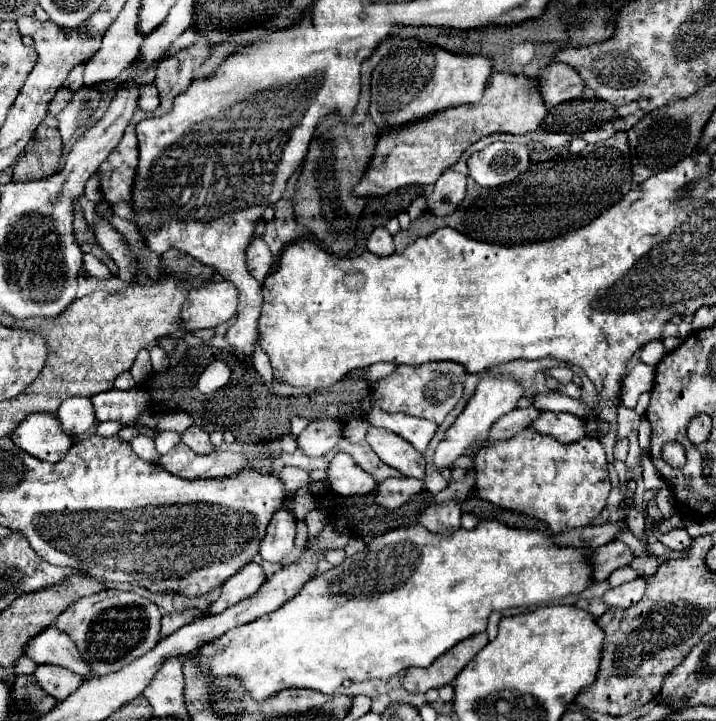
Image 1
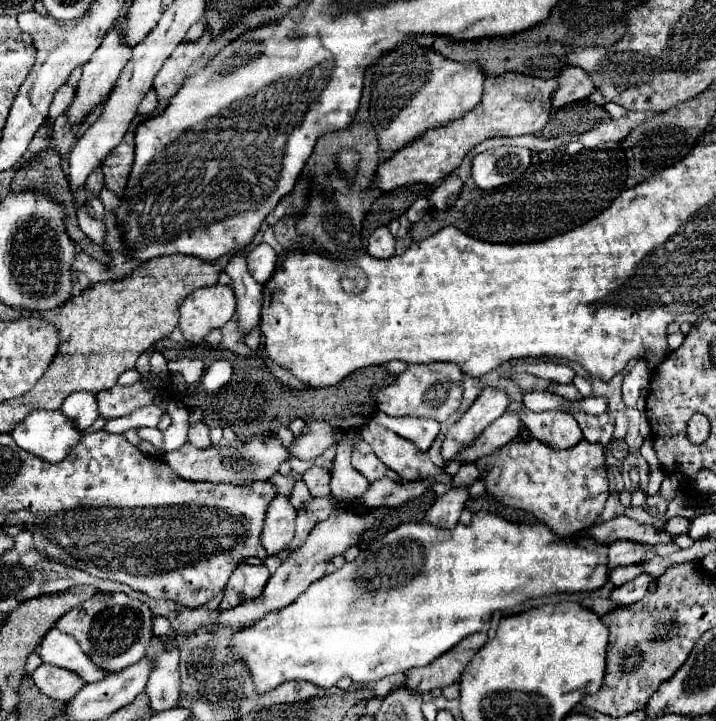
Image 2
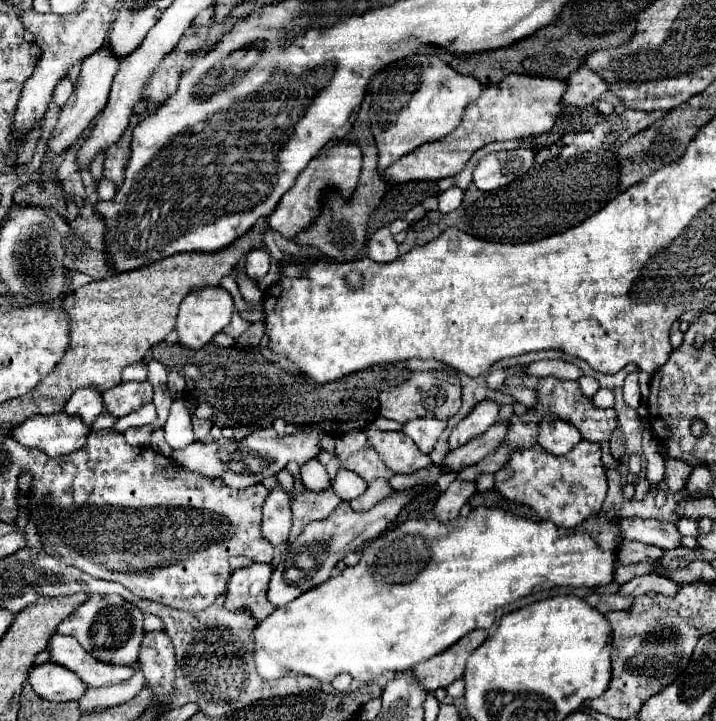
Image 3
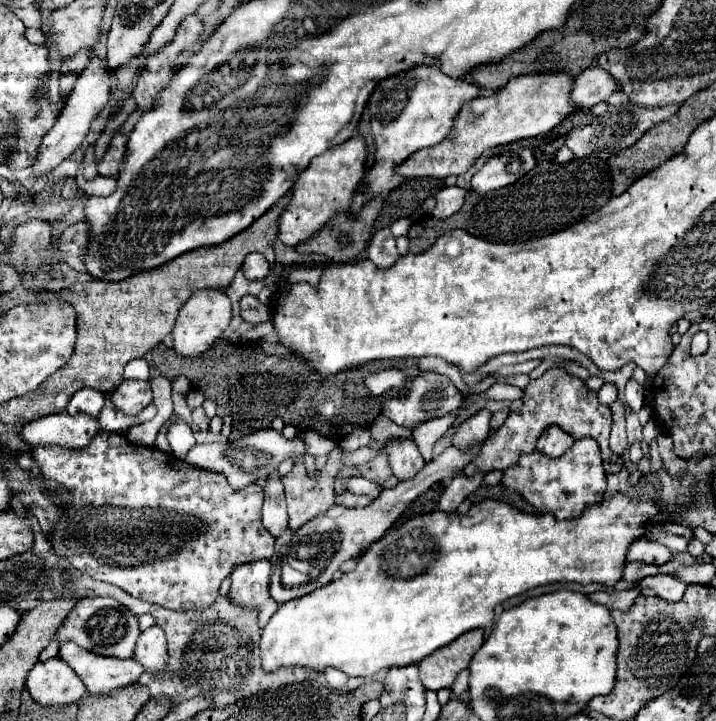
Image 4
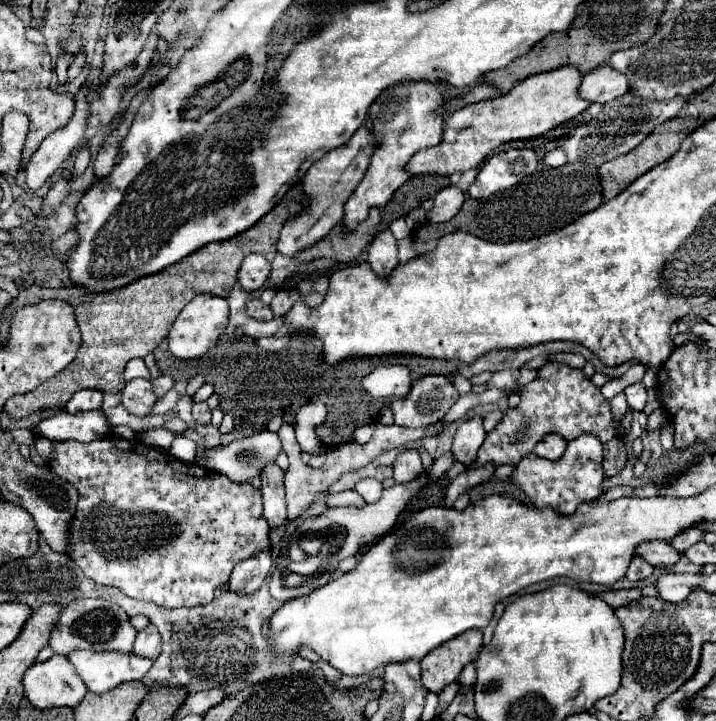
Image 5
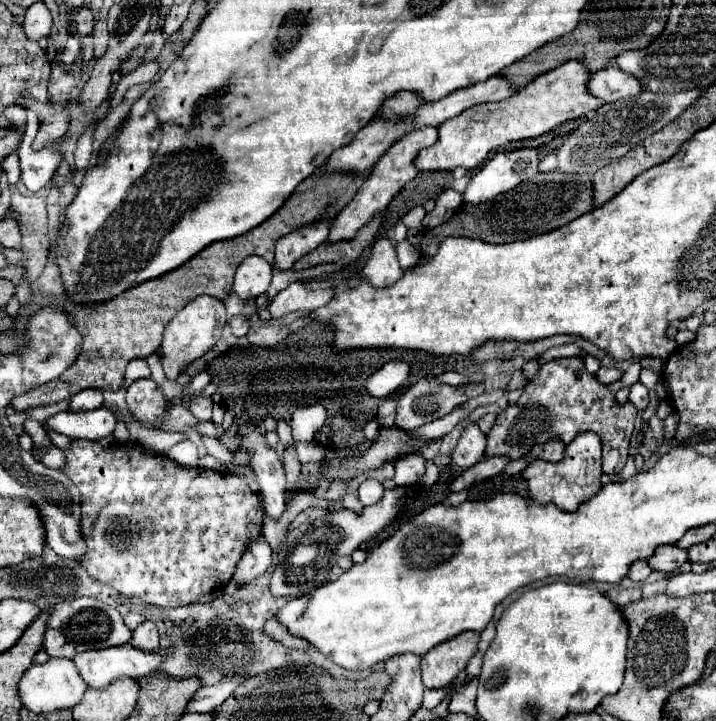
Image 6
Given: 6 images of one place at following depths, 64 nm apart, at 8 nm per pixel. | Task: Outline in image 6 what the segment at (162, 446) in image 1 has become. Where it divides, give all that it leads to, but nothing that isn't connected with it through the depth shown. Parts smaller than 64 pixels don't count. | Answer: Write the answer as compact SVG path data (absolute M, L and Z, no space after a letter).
M184 440L184 442L178 442L176 446L172 446L168 456L174 462L180 462L180 466L198 466L198 448L190 440Z

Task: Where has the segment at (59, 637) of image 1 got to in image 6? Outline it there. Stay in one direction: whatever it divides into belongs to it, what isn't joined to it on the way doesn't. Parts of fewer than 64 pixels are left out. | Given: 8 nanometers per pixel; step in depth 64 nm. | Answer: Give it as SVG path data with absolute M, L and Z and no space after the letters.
M116 646L116 648L104 648L104 650L86 650L74 656L74 664L80 670L80 676L84 678L84 682L90 688L96 690L104 690L108 688L114 680L128 676L128 678L142 678L148 676L152 672L156 672L158 664L164 660L164 656L160 654L144 654L140 650L136 650L134 646Z

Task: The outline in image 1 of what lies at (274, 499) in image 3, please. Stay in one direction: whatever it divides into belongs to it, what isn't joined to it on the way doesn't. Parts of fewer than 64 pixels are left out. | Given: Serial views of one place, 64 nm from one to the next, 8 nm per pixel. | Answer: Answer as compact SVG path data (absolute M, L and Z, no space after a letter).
M288 508L274 514L272 524L268 524L266 536L260 544L260 556L268 562L282 562L294 552L296 520Z

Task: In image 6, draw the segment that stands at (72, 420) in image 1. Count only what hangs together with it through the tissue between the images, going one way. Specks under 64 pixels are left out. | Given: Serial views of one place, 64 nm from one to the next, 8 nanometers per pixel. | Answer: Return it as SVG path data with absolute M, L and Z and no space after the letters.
M88 388L72 396L70 400L70 410L80 412L80 410L96 410L102 406L102 392L96 388Z

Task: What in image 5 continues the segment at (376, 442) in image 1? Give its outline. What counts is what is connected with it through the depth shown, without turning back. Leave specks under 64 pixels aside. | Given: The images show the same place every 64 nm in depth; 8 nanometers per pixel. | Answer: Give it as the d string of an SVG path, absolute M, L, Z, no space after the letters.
M414 448L402 450L396 460L394 460L394 480L398 484L404 484L412 478L416 478L422 472L422 462L420 462L420 454Z

